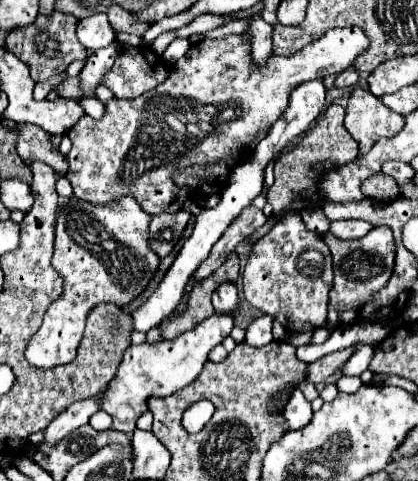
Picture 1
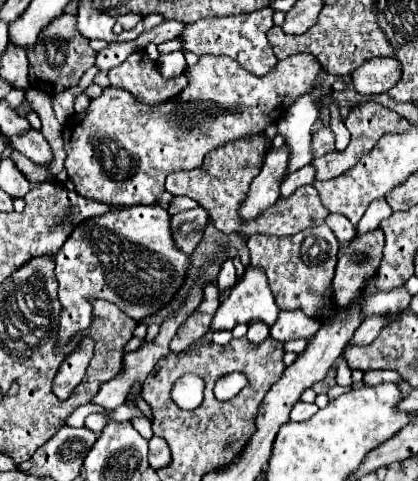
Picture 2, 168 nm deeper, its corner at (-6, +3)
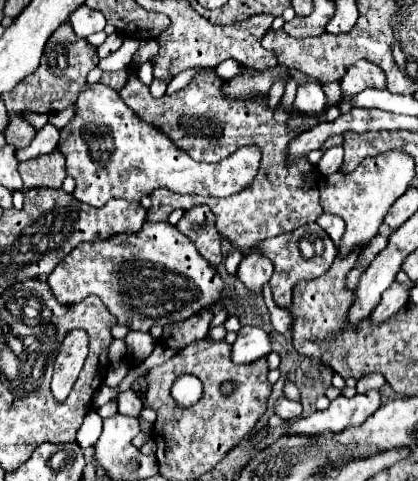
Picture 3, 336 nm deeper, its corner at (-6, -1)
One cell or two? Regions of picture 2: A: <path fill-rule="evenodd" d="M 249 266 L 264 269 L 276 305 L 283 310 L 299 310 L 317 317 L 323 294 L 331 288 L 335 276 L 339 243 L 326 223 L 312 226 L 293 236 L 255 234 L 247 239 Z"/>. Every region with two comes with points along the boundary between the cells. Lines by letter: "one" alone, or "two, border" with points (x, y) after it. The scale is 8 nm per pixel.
A: one

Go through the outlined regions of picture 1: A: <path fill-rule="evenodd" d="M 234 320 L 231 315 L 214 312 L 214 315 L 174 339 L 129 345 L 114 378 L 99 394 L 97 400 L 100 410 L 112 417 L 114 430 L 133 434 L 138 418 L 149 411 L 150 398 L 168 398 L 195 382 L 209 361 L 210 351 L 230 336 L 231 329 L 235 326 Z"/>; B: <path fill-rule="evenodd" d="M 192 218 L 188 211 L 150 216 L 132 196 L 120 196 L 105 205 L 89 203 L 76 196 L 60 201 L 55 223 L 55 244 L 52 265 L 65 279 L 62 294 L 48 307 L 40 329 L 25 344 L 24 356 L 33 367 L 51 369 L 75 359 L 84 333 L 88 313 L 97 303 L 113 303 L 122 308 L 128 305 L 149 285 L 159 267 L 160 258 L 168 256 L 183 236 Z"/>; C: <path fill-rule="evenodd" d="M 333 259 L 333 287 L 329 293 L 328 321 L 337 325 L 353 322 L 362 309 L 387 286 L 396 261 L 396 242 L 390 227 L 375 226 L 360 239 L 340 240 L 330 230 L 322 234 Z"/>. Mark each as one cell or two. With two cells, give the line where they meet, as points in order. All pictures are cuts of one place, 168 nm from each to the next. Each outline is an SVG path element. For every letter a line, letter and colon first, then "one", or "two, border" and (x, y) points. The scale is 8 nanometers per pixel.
A: one
B: two, border (151, 216), (147, 228), (147, 243), (149, 248), (159, 258)
C: one

